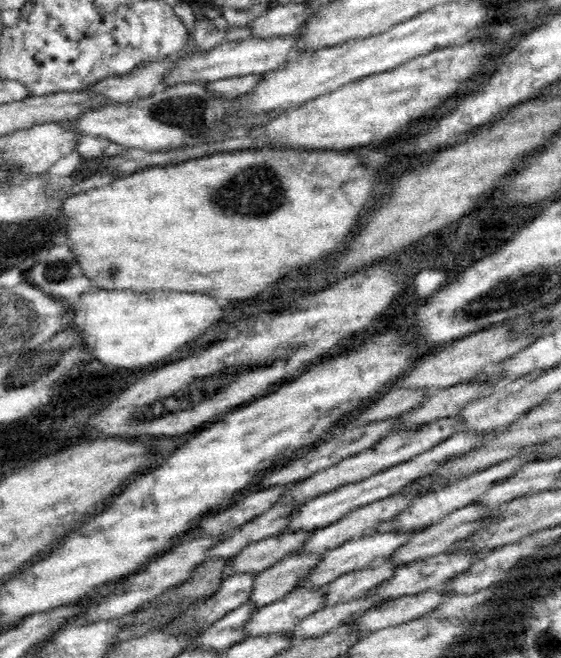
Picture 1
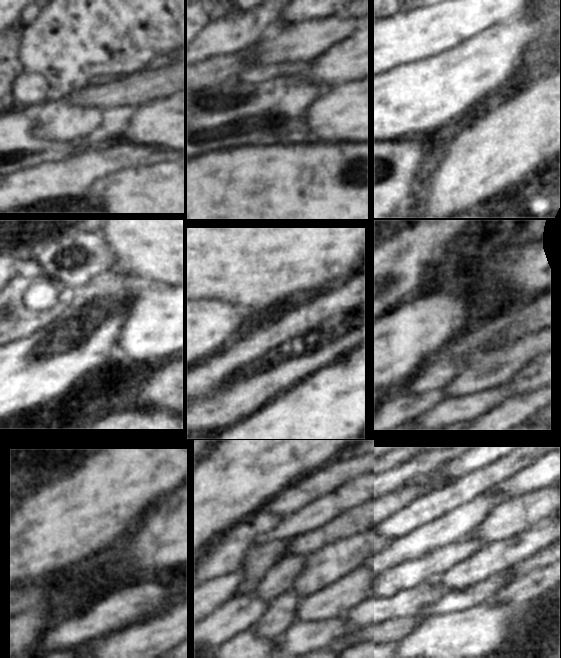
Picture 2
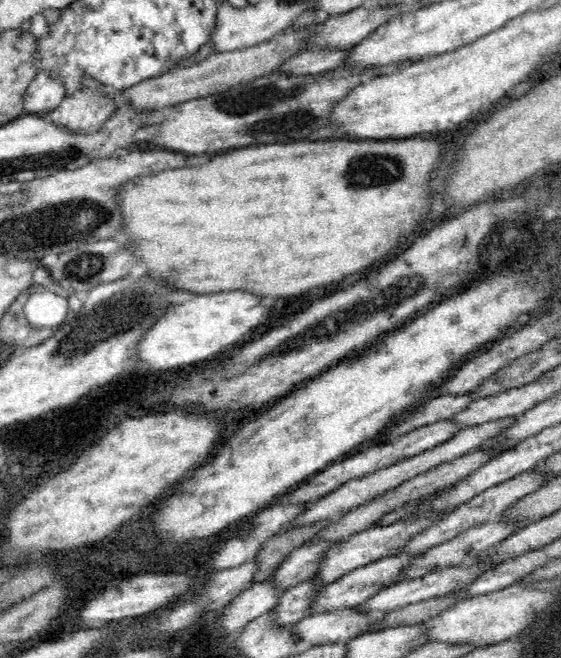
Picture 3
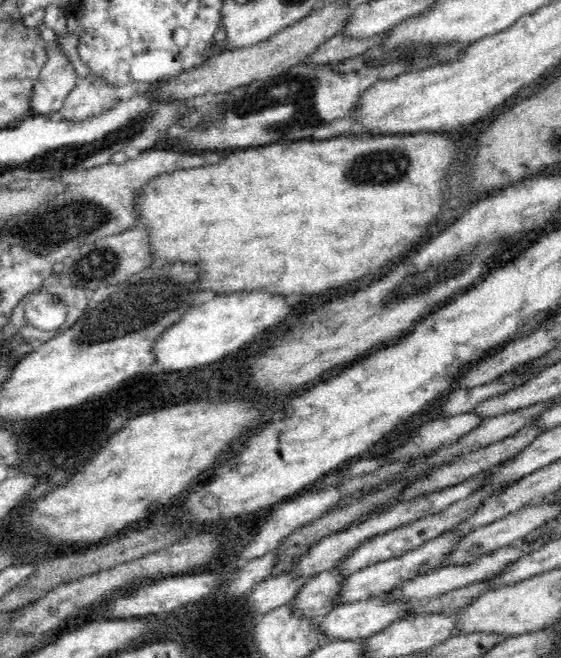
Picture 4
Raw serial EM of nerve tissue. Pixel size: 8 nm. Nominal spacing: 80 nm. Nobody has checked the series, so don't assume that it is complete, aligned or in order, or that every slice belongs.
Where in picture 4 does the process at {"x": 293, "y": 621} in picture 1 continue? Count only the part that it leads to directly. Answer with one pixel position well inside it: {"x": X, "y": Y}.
{"x": 378, "y": 579}

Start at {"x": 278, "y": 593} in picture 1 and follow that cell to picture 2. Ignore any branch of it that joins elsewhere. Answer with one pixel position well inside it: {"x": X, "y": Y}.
{"x": 337, "y": 560}

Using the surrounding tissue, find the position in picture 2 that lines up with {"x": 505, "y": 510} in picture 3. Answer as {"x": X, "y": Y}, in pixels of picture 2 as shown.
{"x": 504, "y": 518}

